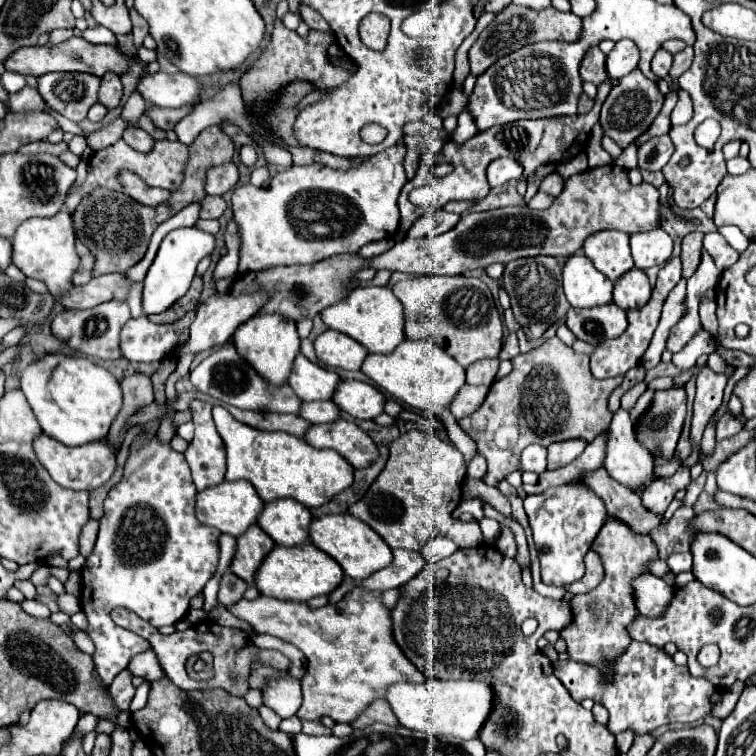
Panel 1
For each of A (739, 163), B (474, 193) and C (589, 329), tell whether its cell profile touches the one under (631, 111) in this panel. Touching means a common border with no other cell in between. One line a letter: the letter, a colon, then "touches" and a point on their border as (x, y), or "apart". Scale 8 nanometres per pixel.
A: apart
B: touches (602, 103)
C: apart

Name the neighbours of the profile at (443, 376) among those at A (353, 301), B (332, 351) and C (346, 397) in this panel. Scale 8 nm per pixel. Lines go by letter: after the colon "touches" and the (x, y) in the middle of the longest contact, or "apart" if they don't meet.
A: touches (387, 353)
B: touches (363, 361)
C: touches (380, 389)

